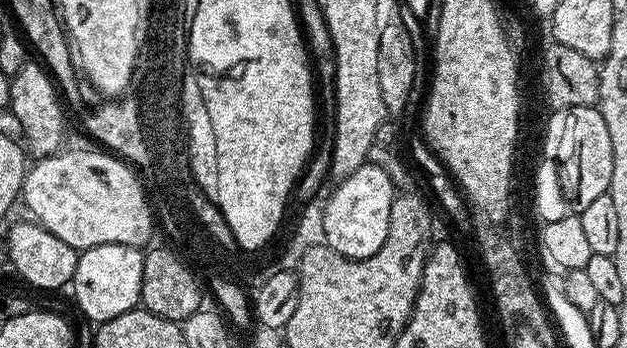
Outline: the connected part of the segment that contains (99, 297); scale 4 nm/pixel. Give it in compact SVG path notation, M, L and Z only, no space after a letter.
M96 245L79 254L72 288L79 309L91 319L91 324L106 323L112 317L120 317L120 313L128 313L139 306L143 258L139 248L128 245Z

